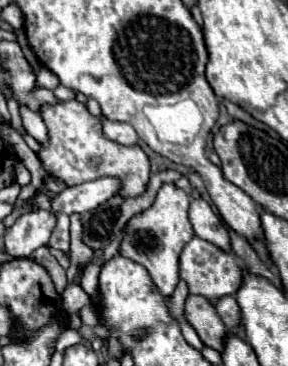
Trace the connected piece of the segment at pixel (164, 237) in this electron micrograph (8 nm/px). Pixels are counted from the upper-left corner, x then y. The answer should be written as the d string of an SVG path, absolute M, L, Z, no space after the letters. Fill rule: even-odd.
M165 183L159 189L153 205L133 215L133 219L129 219L129 223L125 225L123 241L119 245L121 255L125 255L127 259L133 259L135 263L143 265L149 271L153 287L165 299L171 297L171 293L179 283L179 255L183 247L189 243L189 239L193 239L195 235L187 217L189 203L191 203L191 195L175 187L173 183Z

